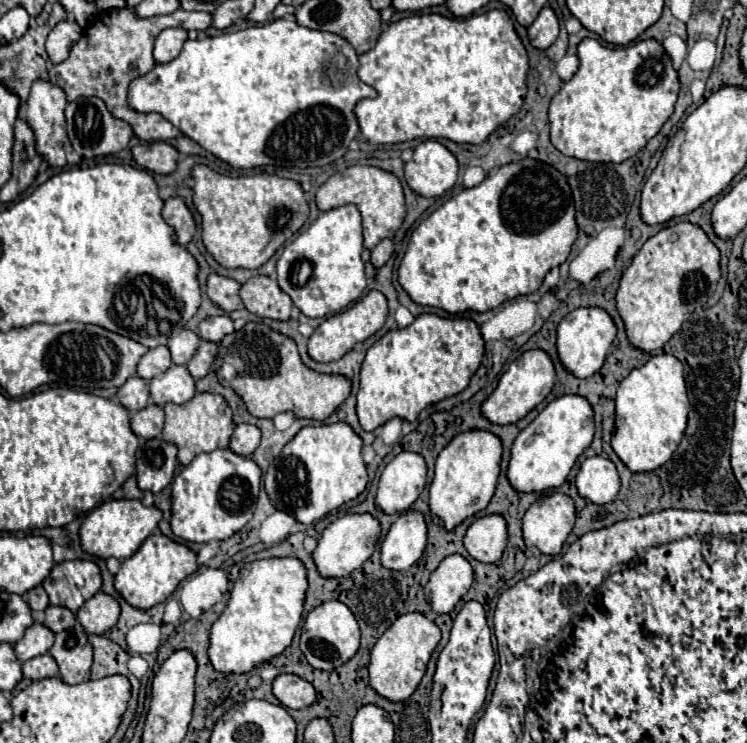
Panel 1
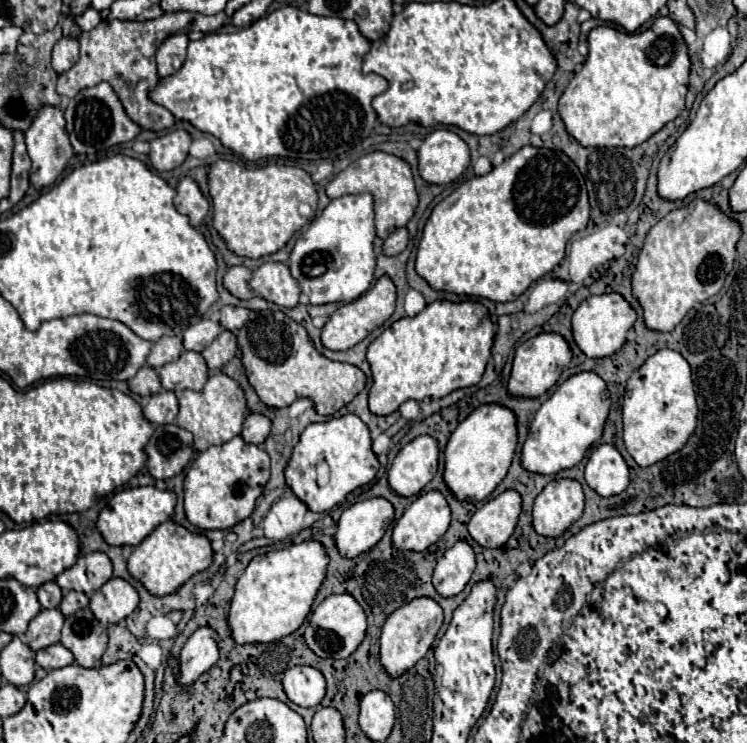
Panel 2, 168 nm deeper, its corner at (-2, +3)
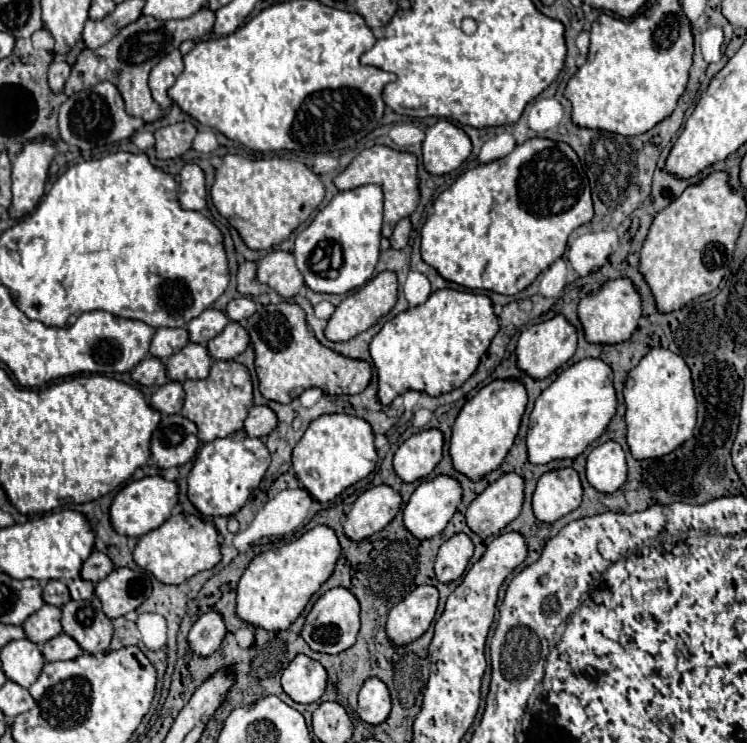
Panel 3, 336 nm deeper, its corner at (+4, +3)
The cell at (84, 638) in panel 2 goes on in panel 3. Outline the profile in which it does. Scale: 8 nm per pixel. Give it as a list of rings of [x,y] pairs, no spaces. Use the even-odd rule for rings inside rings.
[[[92,595],[86,601],[70,601],[62,607],[64,633],[74,637],[86,653],[104,653],[110,645],[114,627],[102,611],[100,599]]]

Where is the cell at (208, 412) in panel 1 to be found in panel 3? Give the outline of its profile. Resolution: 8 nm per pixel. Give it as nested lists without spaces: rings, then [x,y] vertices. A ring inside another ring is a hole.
[[[232,359],[230,361],[216,361],[206,379],[184,381],[184,391],[186,391],[186,399],[184,399],[182,415],[190,417],[190,421],[194,421],[198,425],[198,439],[202,443],[214,441],[218,437],[226,437],[226,435],[242,429],[242,423],[248,415],[248,407],[254,405],[250,373],[244,365],[240,365]],[[238,369],[244,369],[244,375],[246,375],[244,387],[238,387],[232,383],[232,377]]]

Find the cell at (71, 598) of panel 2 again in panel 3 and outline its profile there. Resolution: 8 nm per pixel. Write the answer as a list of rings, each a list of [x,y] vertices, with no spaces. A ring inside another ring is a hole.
[[[78,577],[70,583],[69,590],[73,600],[86,601],[86,599],[90,599],[94,595],[94,583]]]

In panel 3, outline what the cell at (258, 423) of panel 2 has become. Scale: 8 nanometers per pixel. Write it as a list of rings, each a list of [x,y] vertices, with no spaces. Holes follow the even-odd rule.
[[[254,405],[244,421],[244,429],[250,437],[266,437],[276,425],[276,413],[268,405]]]

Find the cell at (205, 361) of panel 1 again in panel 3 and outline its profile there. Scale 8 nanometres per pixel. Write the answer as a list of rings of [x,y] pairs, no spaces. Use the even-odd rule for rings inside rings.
[[[230,321],[226,329],[208,341],[208,353],[214,361],[228,361],[238,357],[250,345],[250,335],[242,323]]]

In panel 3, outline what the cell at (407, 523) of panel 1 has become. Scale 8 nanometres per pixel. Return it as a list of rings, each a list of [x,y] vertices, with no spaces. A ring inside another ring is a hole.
[[[438,475],[416,487],[416,491],[412,493],[412,497],[404,509],[404,525],[418,539],[430,539],[434,535],[440,535],[444,531],[444,527],[448,525],[448,521],[452,519],[452,515],[456,513],[460,501],[462,501],[462,487],[460,487],[458,479],[454,479],[450,475]]]

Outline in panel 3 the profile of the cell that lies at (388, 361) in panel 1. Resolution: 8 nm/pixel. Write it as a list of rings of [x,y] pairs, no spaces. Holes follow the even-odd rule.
[[[438,289],[428,297],[426,303],[402,311],[400,315],[384,323],[384,327],[374,335],[370,343],[370,355],[378,369],[380,403],[390,405],[394,397],[402,395],[408,389],[428,393],[428,395],[442,395],[460,387],[476,371],[480,357],[486,353],[498,329],[500,329],[498,317],[494,313],[494,307],[488,295],[474,295],[474,293],[464,293],[456,289]]]

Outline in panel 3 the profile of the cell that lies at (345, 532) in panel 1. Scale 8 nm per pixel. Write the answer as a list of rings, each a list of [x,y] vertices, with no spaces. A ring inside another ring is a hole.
[[[378,485],[364,491],[344,521],[344,531],[350,539],[360,541],[382,531],[400,511],[402,497],[388,485]]]

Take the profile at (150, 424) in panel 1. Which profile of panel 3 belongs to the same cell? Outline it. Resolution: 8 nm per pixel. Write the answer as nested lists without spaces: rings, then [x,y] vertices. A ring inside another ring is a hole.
[[[168,381],[152,395],[150,405],[160,413],[180,413],[184,405],[184,389],[178,381]]]

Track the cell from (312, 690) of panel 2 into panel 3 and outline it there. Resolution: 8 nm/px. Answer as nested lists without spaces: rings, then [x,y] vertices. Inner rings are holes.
[[[296,655],[282,673],[282,687],[292,701],[314,703],[326,689],[326,669],[306,655]]]

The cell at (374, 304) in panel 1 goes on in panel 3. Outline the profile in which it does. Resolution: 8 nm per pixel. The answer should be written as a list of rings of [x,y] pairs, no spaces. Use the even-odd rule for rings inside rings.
[[[382,271],[378,273],[374,279],[370,279],[360,291],[354,291],[352,295],[348,295],[334,311],[334,315],[328,319],[328,327],[326,327],[326,337],[330,341],[348,341],[352,337],[356,337],[358,333],[370,329],[380,317],[384,317],[398,299],[398,279],[394,271]]]

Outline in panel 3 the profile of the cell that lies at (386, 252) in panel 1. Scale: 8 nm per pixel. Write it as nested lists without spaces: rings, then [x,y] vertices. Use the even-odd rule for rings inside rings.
[[[408,217],[402,219],[402,221],[394,227],[394,233],[392,233],[392,237],[390,237],[390,243],[392,243],[394,249],[402,249],[402,247],[406,247],[408,237],[410,237],[410,229],[412,229],[412,223],[410,223]]]

